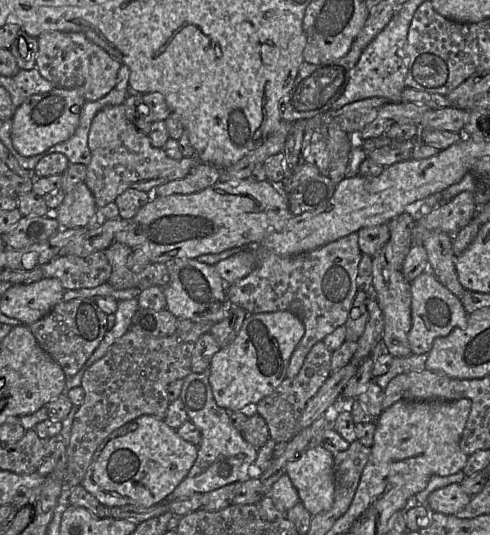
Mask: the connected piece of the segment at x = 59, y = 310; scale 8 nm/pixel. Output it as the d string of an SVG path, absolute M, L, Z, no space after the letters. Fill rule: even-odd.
M76 298L60 301L46 316L29 325L41 348L63 369L67 378L74 376L85 365L107 333L107 317L96 303L96 298Z

